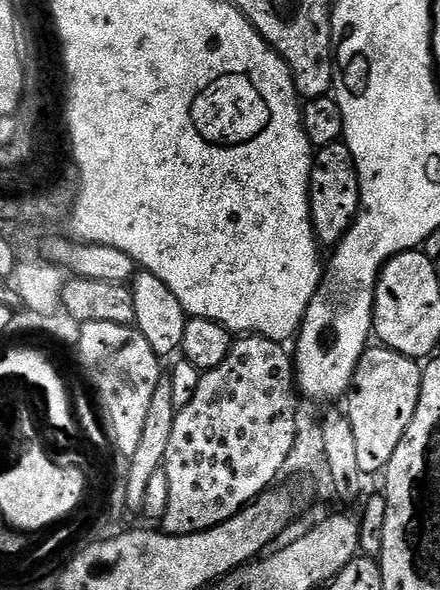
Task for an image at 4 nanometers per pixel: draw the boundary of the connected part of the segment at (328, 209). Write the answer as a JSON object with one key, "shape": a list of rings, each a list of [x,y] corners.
{"shape":[[[344,142],[320,148],[313,156],[313,168],[309,178],[309,212],[313,218],[313,234],[316,235],[318,244],[340,243],[360,210],[361,190],[349,148]]]}

